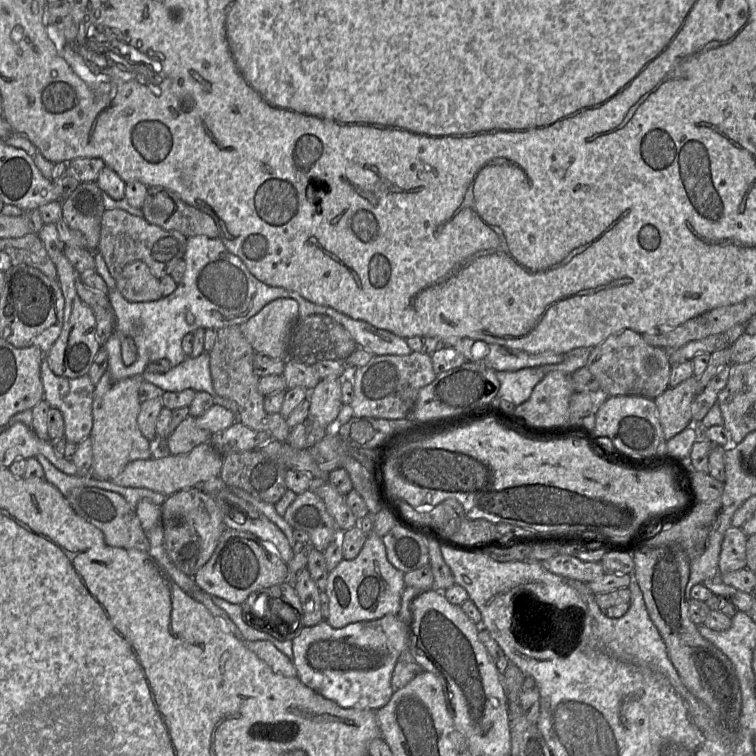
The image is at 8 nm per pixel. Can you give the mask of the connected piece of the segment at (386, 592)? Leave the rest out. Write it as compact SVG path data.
M372 529L359 554L351 560L342 559L329 572L325 588L329 599L326 621L333 628L343 628L350 623L397 615L405 587L404 573L388 561L382 537Z

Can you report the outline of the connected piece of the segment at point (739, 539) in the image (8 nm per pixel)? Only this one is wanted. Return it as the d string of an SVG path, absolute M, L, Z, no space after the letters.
M731 526L725 532L718 561L719 574L746 568L747 537L741 528Z

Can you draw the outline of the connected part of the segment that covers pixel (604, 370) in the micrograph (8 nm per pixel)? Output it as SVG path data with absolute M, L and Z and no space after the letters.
M632 330L611 335L594 347L585 367L596 377L600 389L609 397L641 396L656 399L669 388L669 350L647 344L640 334Z

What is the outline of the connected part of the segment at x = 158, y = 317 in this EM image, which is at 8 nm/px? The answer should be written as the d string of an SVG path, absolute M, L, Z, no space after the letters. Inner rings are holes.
M197 235L188 237L184 261L186 269L176 290L159 300L149 302L129 302L116 288L116 280L111 276L103 256L95 253L95 272L107 284L107 293L113 315L114 331L103 345L108 355L107 372L112 378L121 380L135 375L142 375L147 382L154 384L164 392L180 392L192 389L196 392L209 393L215 404L219 404L232 411L238 419L238 406L228 398L219 396L212 384L210 373L210 354L204 351L196 358L187 357L182 349L182 339L198 328L215 329L241 325L256 315L268 303L278 298L292 298L298 302L299 317L313 314L324 314L341 324L352 336L359 348L369 350L374 355L410 355L413 351L407 345L406 339L394 333L376 328L368 322L355 320L333 308L314 304L295 291L282 287L269 286L257 278L247 269L243 261L231 253L219 237L208 238ZM125 337L134 341L137 349L137 359L131 365L125 365L121 355L121 342ZM168 359L171 368L166 373L150 373L146 370L151 362Z

